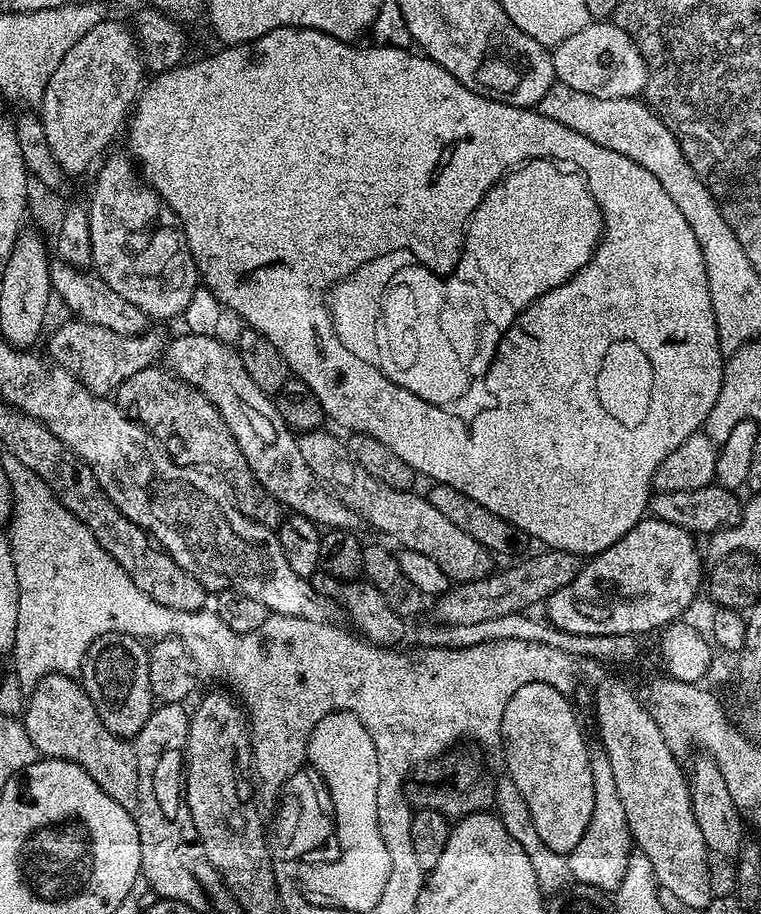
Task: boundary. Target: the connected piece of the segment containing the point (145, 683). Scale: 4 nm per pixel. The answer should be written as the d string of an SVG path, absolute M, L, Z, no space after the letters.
M121 632L102 634L84 656L82 683L86 694L94 702L102 722L116 736L129 737L138 734L154 711L154 697L150 686L149 649L143 648L135 636Z

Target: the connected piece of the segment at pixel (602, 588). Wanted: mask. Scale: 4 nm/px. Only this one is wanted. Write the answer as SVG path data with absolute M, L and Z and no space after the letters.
M652 516L640 520L614 546L591 557L581 567L574 582L551 596L546 602L548 622L576 636L642 636L646 632L666 628L683 617L702 588L704 560L694 540L693 533L673 523L662 522Z

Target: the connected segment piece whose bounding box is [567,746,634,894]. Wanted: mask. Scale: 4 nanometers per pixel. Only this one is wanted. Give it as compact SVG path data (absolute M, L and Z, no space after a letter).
M600 746L589 747L588 757L596 787L594 814L590 814L590 826L586 826L586 834L582 834L582 842L578 842L578 846L574 846L574 850L568 853L568 865L575 883L589 884L612 894L626 874L628 860L634 851L634 841L626 822L626 806L622 806L618 786L614 783L614 770L610 770L610 758Z

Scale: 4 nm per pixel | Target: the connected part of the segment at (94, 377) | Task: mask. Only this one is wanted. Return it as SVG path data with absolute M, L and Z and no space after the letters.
M68 318L68 321L48 340L47 355L56 359L59 367L67 368L77 380L91 390L93 396L107 397L115 393L130 374L138 374L138 370L146 370L157 363L156 360L165 355L166 340L155 330L143 332L140 336L114 334L114 330L106 330L97 324L88 324L79 318Z

